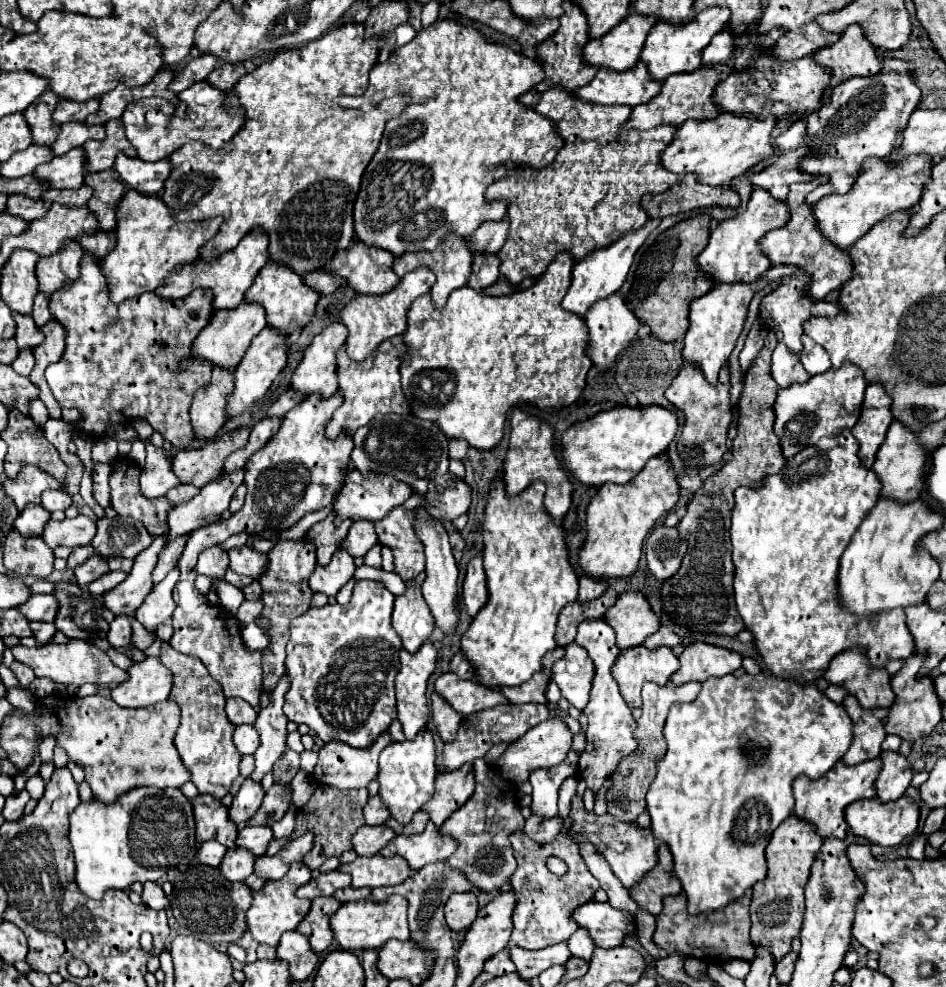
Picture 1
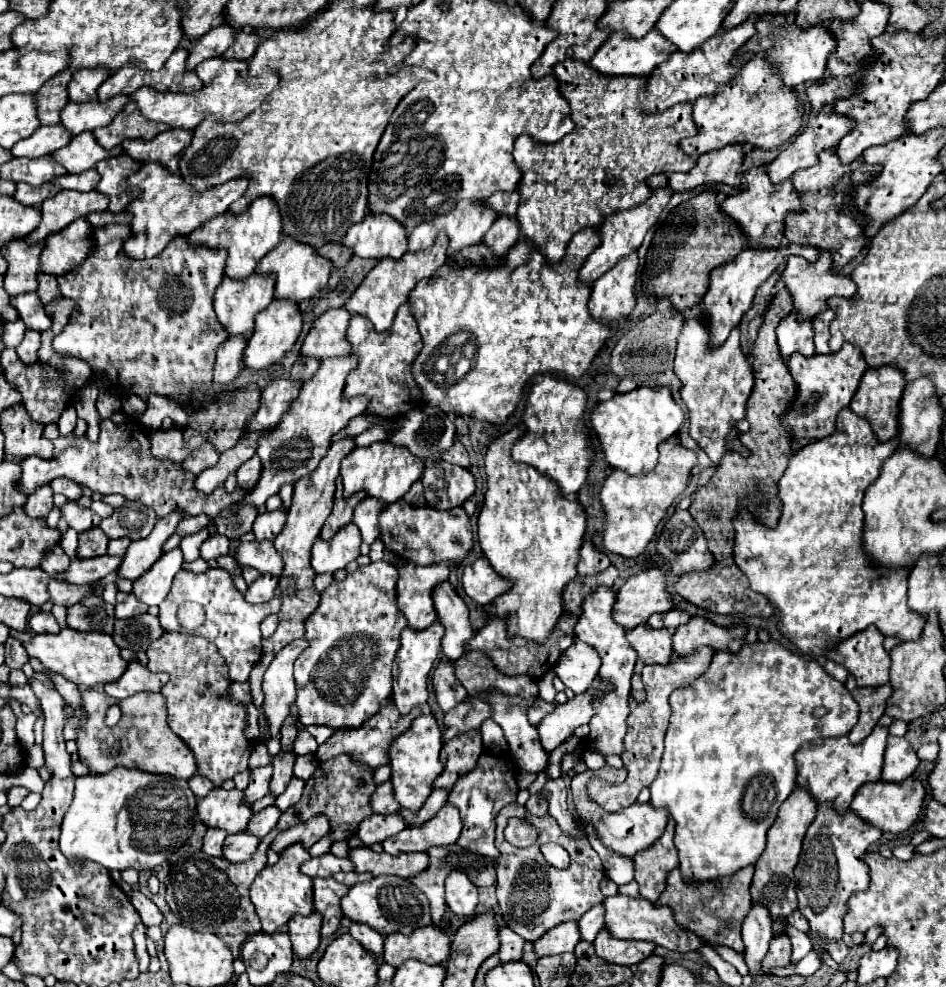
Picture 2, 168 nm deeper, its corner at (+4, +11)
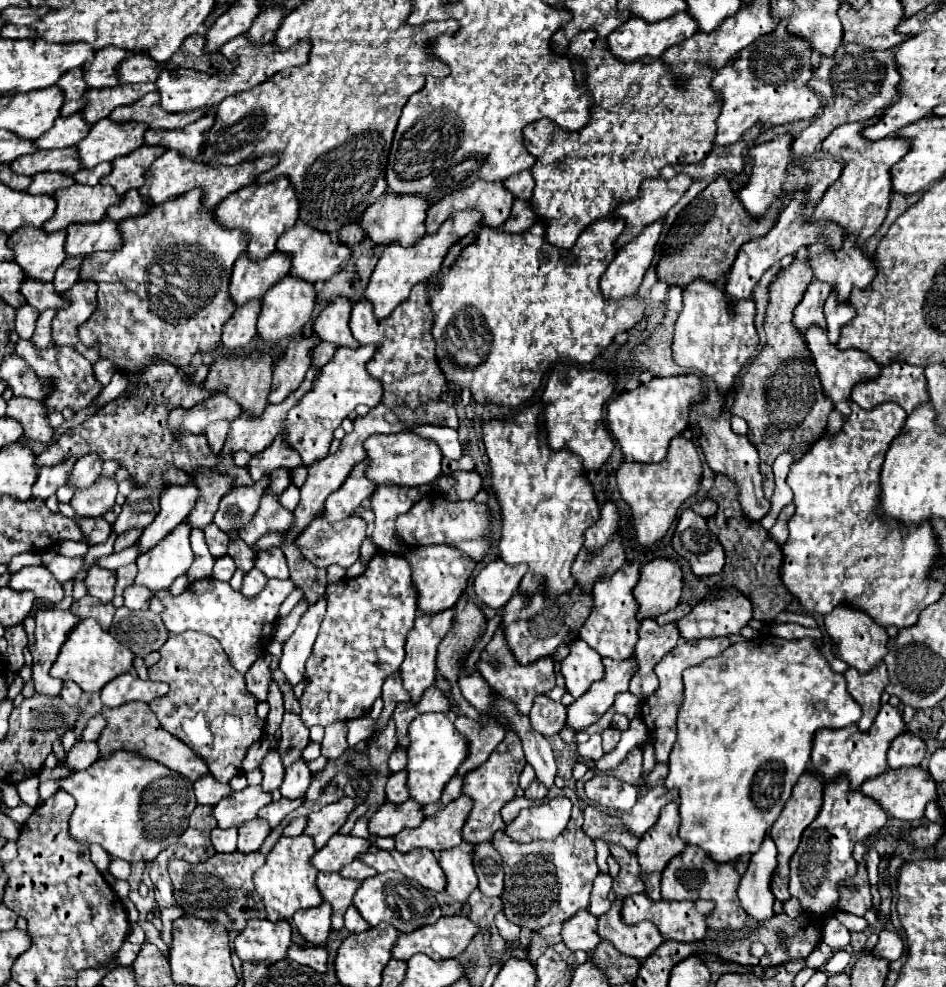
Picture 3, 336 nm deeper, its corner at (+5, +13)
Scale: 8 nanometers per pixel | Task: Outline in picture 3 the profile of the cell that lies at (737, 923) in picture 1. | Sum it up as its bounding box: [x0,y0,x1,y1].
[661,846,749,930]

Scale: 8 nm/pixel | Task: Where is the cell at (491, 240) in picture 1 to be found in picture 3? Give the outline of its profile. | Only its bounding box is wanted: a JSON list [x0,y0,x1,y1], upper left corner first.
[505,170,535,200]

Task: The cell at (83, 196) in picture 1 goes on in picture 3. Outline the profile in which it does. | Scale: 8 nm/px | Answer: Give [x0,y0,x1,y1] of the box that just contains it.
[73,162,111,186]

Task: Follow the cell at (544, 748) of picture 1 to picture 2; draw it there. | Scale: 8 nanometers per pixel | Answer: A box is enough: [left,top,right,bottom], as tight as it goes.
[538,680,604,754]

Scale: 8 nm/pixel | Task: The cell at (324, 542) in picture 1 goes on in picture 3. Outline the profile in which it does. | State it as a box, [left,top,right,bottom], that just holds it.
[325,460,377,522]

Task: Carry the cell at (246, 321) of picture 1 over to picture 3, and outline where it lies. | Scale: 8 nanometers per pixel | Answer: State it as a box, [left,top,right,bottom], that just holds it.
[229,250,291,306]

